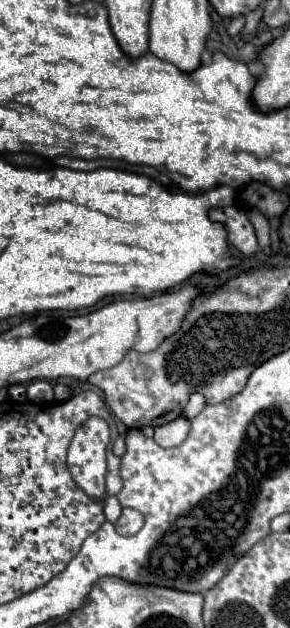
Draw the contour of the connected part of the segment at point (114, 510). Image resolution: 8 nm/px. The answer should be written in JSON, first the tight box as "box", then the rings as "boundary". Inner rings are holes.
{"box":[104,496,122,522],"boundary":[[[108,496],[106,502],[104,502],[106,520],[108,520],[108,522],[116,522],[116,520],[120,518],[120,512],[122,512],[122,506],[120,506],[120,502],[116,500],[116,496]]]}

